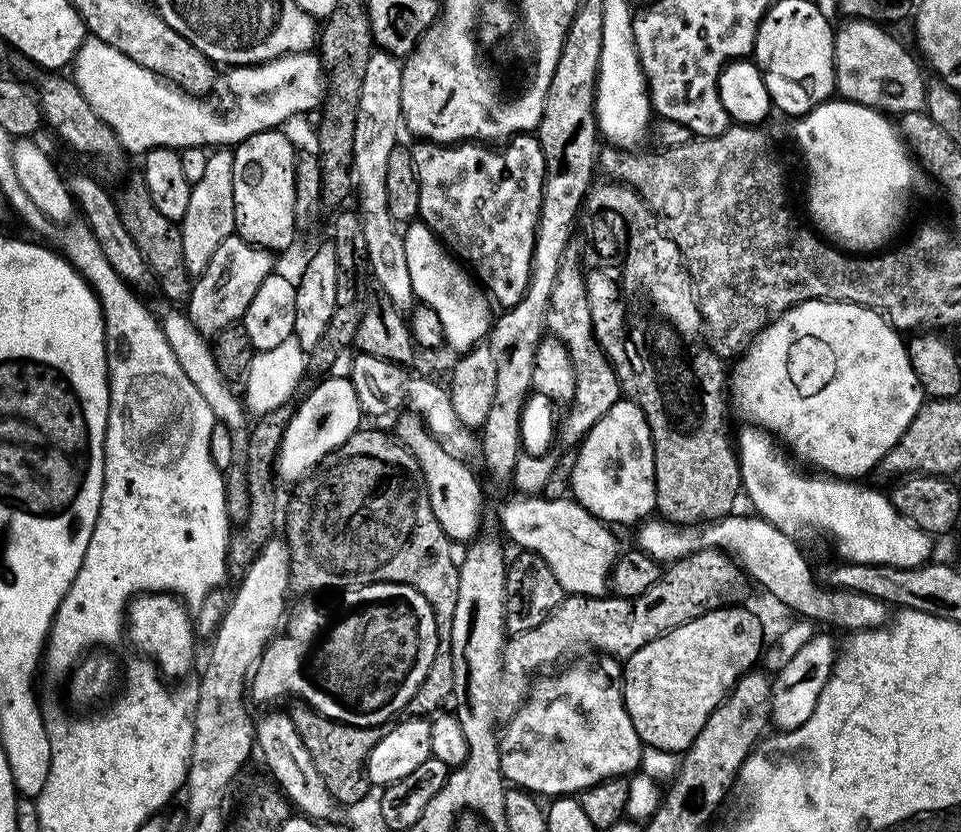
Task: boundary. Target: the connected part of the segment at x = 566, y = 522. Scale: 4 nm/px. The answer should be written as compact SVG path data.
M518 494L505 502L500 520L509 538L525 551L539 554L554 571L555 578L567 595L598 596L608 588L611 568L618 547L603 521L569 497L553 498L538 494Z

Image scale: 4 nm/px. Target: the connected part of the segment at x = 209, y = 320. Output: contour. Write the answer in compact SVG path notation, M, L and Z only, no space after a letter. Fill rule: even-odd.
M229 234L214 246L210 262L191 282L186 299L186 315L193 327L205 338L215 337L223 328L229 328L243 321L246 306L256 293L256 287L268 276L273 275L273 253L266 248L249 244L238 234Z

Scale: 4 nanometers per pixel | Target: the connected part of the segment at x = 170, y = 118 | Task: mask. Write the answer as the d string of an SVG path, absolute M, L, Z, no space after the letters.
M95 38L85 39L80 45L74 57L74 63L70 71L73 72L74 83L80 89L80 93L89 102L91 109L94 110L112 133L116 135L116 140L121 147L128 153L145 153L152 148L196 148L198 146L217 146L232 148L240 144L246 138L253 136L260 131L270 130L281 127L282 122L286 121L292 114L303 113L308 107L313 105L314 98L319 99L324 90L323 68L319 57L312 52L299 51L295 53L282 53L263 61L257 68L258 70L247 74L246 71L234 70L230 74L230 90L238 96L248 96L258 98L264 96L267 99L256 104L248 104L240 109L236 116L220 114L212 105L200 102L197 97L190 95L183 89L165 80L163 76L146 70L134 62L134 58L126 58L122 50L114 50L106 42Z

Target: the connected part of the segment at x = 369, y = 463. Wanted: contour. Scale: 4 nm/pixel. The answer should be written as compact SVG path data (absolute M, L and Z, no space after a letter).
M361 427L342 446L327 452L315 468L301 480L295 481L292 497L288 500L288 517L284 520L284 532L290 554L290 584L300 592L312 592L315 588L332 588L345 582L371 582L393 580L396 584L409 584L418 590L431 604L436 628L436 652L434 662L405 708L408 716L425 717L435 713L447 697L455 693L452 632L454 609L457 606L458 578L460 570L457 557L452 557L453 541L434 518L430 498L420 473L419 463L398 442L395 435L387 436L376 428Z

